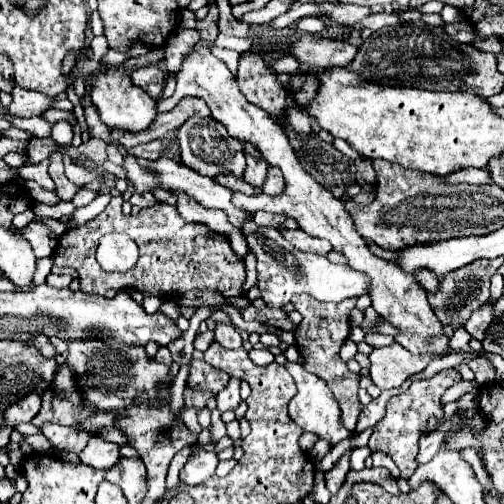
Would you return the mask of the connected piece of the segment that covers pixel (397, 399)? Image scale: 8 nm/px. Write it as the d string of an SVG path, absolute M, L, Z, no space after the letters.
M454 368L442 370L442 372L438 372L436 376L432 376L428 380L414 380L406 392L390 398L390 402L386 406L386 416L374 426L374 432L372 432L370 442L368 442L372 453L381 451L388 454L398 464L404 478L412 476L412 472L418 468L416 454L418 454L420 426L424 422L428 422L430 416L436 416L436 418L442 416L440 398L452 384L456 384L454 380L460 382L460 374Z

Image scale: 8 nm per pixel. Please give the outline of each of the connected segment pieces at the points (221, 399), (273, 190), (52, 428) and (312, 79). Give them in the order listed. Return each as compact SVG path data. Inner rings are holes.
M231 378L226 388L218 394L218 410L220 410L220 412L236 410L236 408L240 406L240 402L242 402L240 383L240 379Z
M268 166L268 176L266 176L262 190L264 190L264 194L270 194L270 196L276 196L284 190L284 178L282 178L282 172L278 168Z
M44 424L40 430L50 440L50 444L58 450L70 450L70 452L78 454L84 448L84 444L88 442L88 434L86 432L76 432L74 428Z
M306 74L306 84L300 92L294 94L294 100L300 104L300 106L306 106L318 92L318 78L314 74Z

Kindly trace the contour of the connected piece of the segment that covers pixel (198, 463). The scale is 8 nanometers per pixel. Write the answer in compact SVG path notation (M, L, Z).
M194 448L194 456L190 456L186 466L180 470L180 480L190 486L200 484L210 476L214 476L216 466L218 466L218 456L214 452Z

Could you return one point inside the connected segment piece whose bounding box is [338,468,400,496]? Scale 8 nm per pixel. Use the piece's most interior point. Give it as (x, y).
(377, 475)

